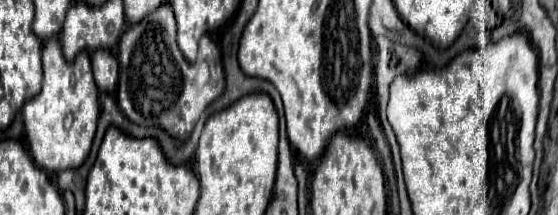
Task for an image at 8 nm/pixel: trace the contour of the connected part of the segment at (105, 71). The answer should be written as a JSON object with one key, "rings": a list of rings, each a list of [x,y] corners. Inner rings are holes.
{"rings":[[[93,51],[91,53],[91,65],[93,65],[93,77],[99,87],[99,93],[113,95],[117,89],[117,57],[111,51]]]}

